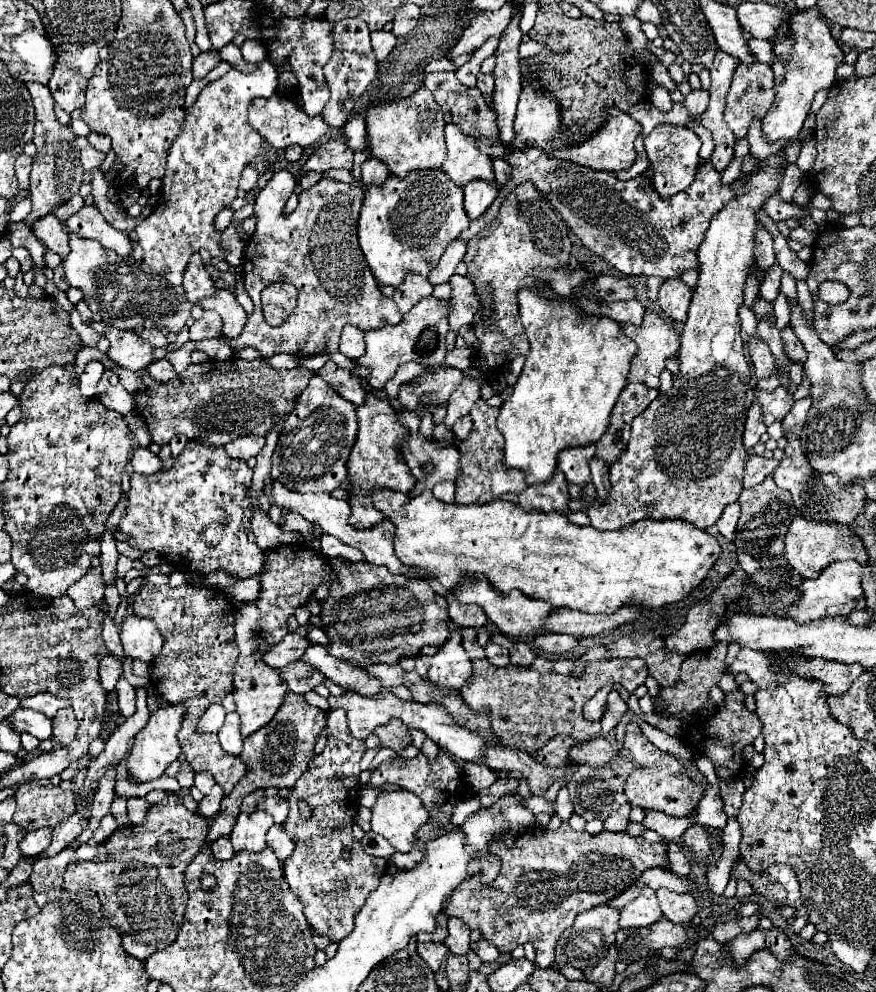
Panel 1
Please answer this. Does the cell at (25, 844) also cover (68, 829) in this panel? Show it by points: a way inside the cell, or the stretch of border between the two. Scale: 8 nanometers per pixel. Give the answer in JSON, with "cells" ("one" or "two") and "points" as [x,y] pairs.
{"cells":"two","points":[[30,857],[44,853],[46,849],[51,845],[52,829]]}

